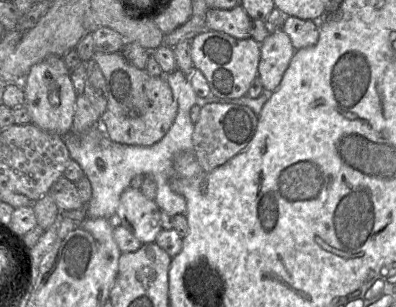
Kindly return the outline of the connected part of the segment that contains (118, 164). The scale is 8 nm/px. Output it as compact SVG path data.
M181 70L166 73L165 77L177 101L177 115L166 135L152 146L143 147L113 142L101 124L83 135L74 135L71 131L62 135L71 159L81 166L92 186L92 198L87 204L87 218L113 220L121 194L129 187L131 179L138 174L150 175L156 181L157 192L154 201L161 210L172 216L186 213L186 199L173 191L169 180L176 176L173 167L175 155L182 151L193 151L194 124L190 118L190 110L195 105L197 95L188 77Z

